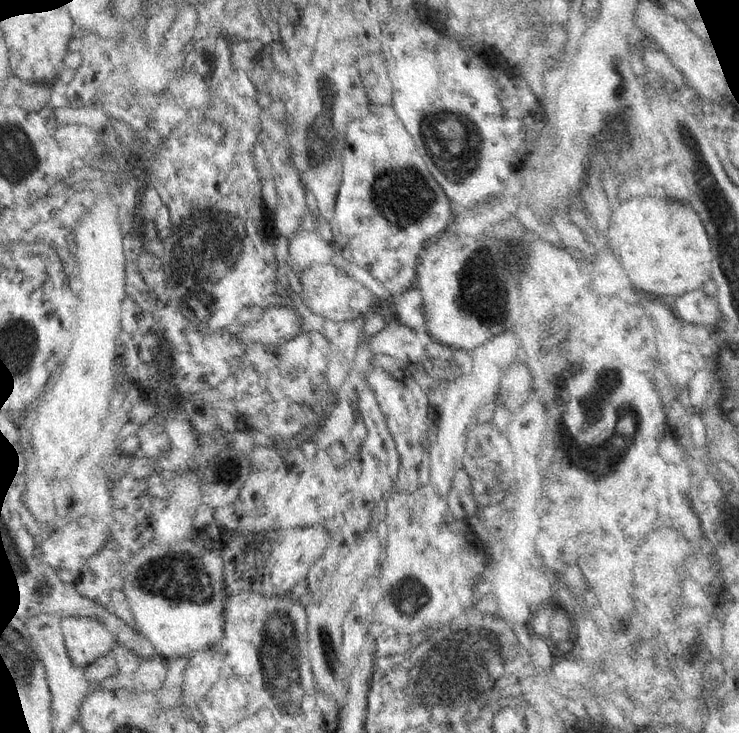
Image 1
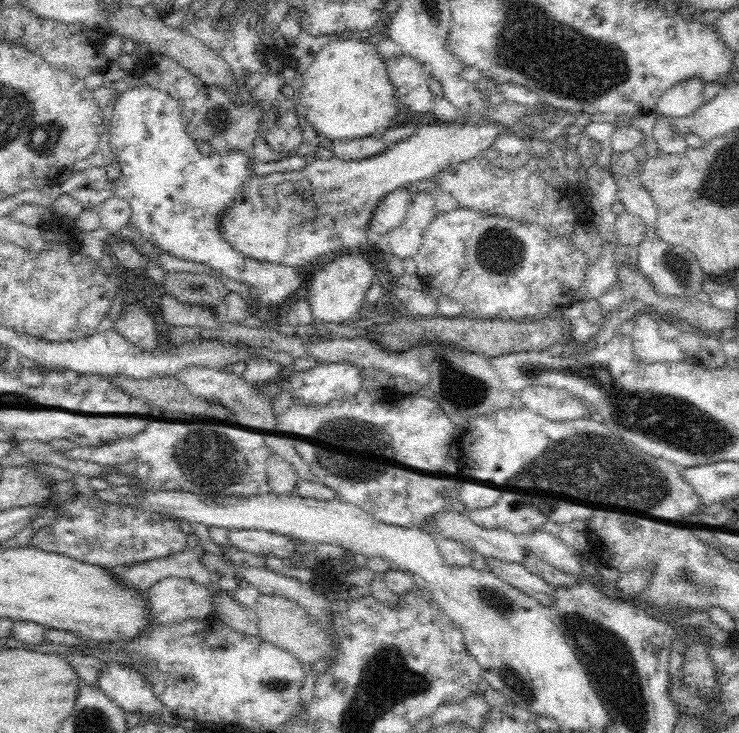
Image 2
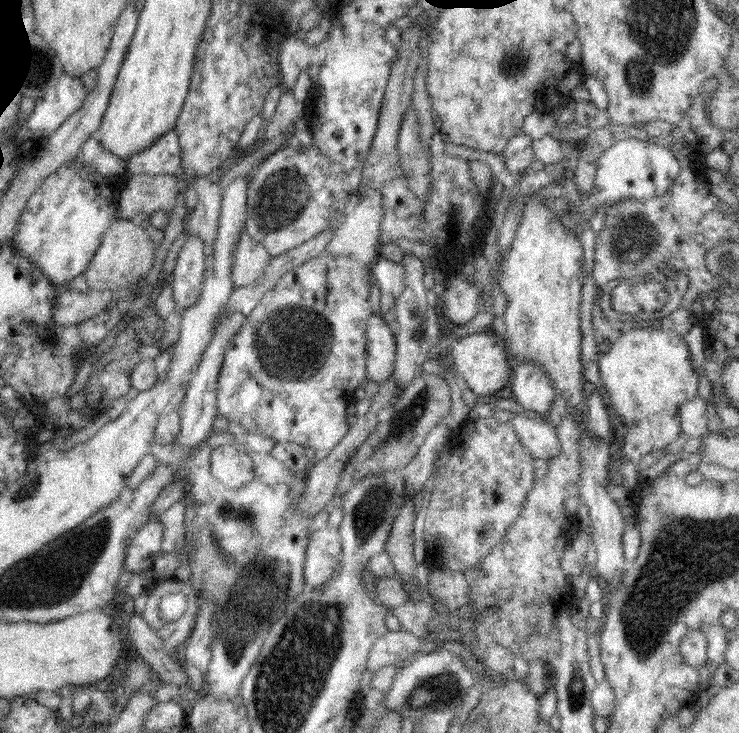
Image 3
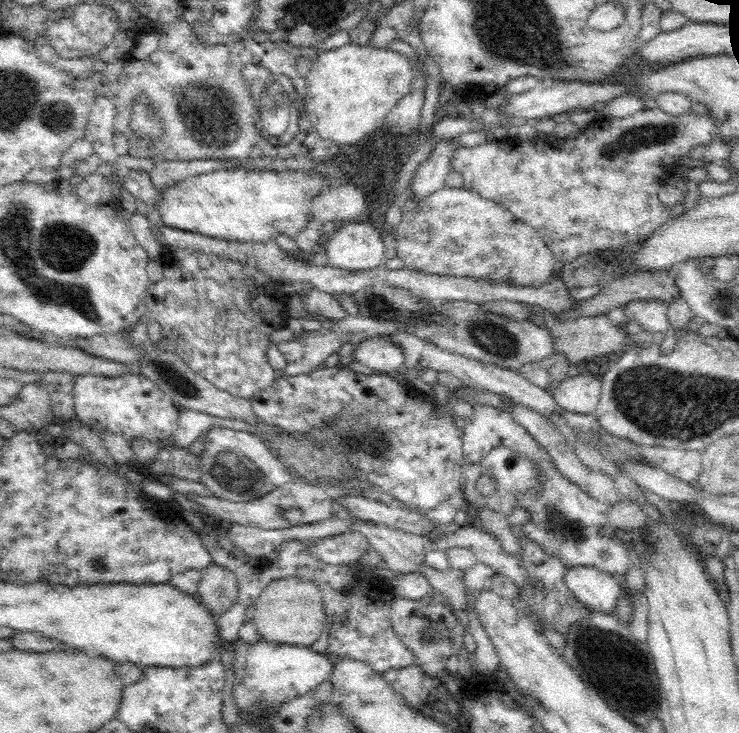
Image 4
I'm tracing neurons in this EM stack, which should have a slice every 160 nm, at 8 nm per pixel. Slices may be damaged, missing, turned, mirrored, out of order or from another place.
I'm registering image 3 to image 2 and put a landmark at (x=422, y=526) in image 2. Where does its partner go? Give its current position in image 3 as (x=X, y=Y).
(x=195, y=399)

